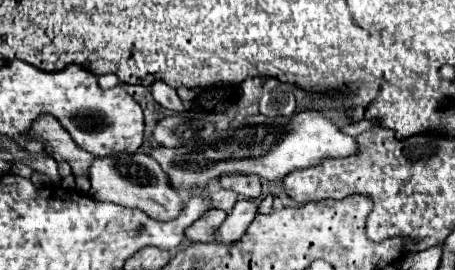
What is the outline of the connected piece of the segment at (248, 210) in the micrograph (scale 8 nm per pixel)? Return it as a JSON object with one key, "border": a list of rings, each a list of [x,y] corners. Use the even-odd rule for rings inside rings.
{"border":[[[238,200],[236,206],[232,208],[232,212],[228,214],[228,218],[216,230],[214,242],[220,242],[220,244],[238,242],[244,236],[246,228],[250,226],[252,218],[256,216],[256,212],[258,212],[256,202],[252,202],[252,200]]]}

